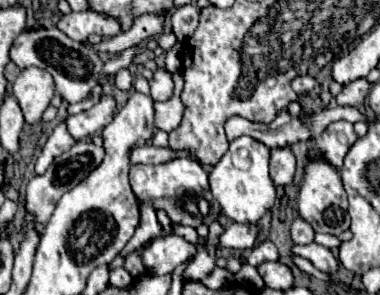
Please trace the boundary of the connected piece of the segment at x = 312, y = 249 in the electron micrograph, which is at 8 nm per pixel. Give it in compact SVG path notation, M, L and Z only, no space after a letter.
M316 242L306 244L306 246L294 246L292 252L298 254L298 256L302 256L302 258L306 258L306 260L310 260L322 272L334 274L336 268L338 268L338 260L334 258L334 254L328 248L316 244Z

